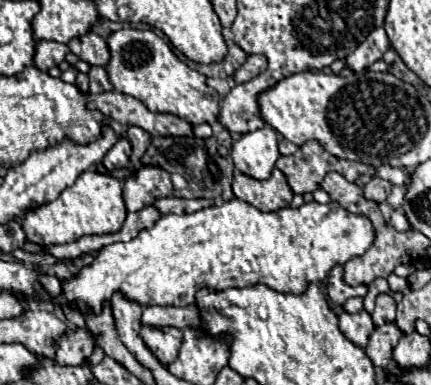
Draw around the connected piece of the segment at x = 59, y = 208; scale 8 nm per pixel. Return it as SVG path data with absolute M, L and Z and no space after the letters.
M86 170L78 176L72 188L66 188L56 200L28 208L24 214L22 228L30 242L66 244L86 234L110 234L118 232L126 220L126 206L122 200L122 182L110 174L98 170Z

